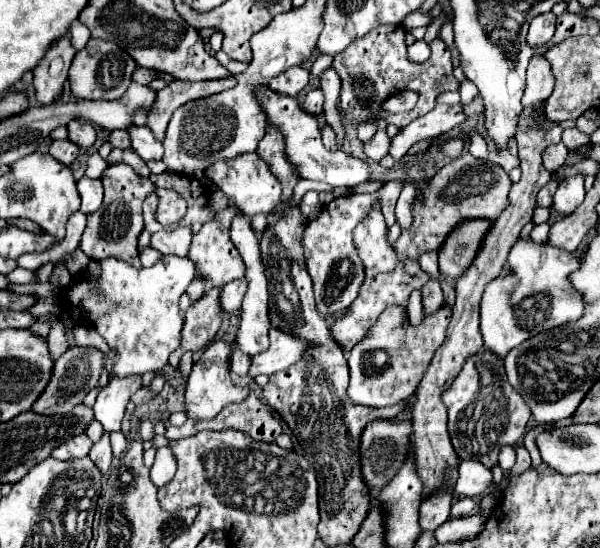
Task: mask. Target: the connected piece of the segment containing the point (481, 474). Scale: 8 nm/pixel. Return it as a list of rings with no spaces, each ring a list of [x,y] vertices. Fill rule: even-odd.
[[[472,459],[462,461],[458,469],[460,477],[456,481],[456,493],[462,497],[480,497],[486,493],[492,485],[492,473],[482,463],[476,463]]]

